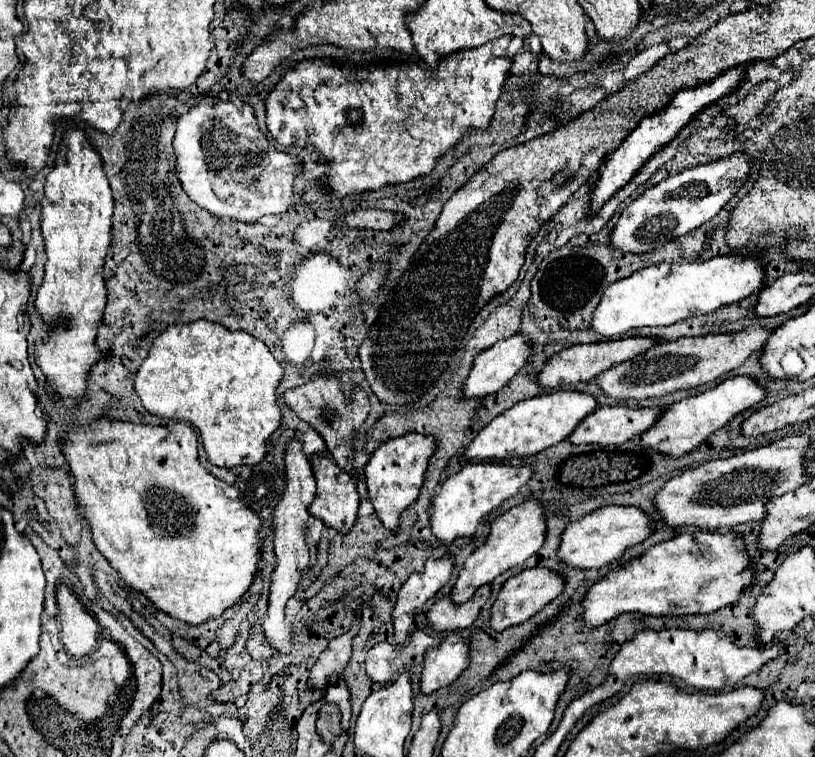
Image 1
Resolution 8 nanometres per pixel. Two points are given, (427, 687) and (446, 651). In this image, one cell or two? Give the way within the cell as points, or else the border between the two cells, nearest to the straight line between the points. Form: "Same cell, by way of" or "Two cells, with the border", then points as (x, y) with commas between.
Same cell, by way of (438, 669)

